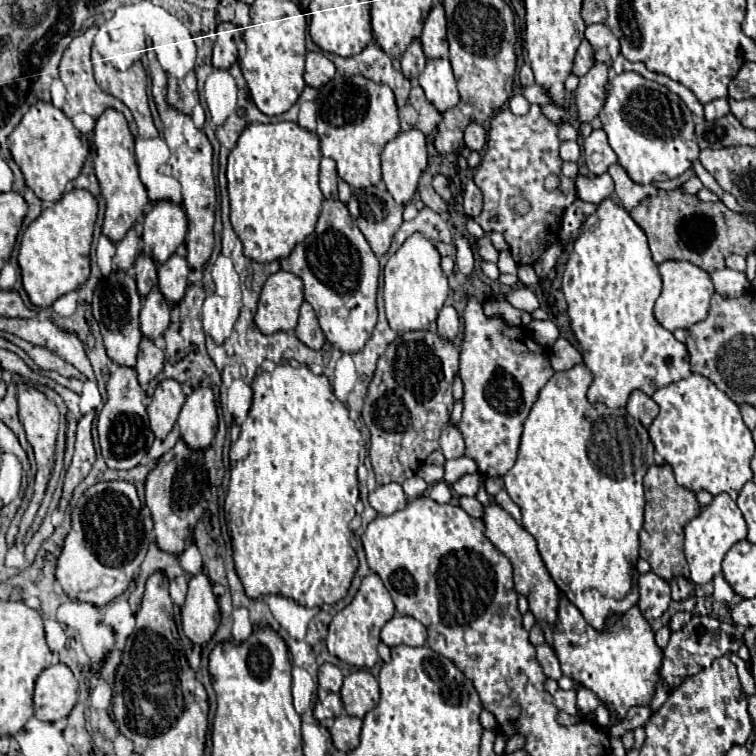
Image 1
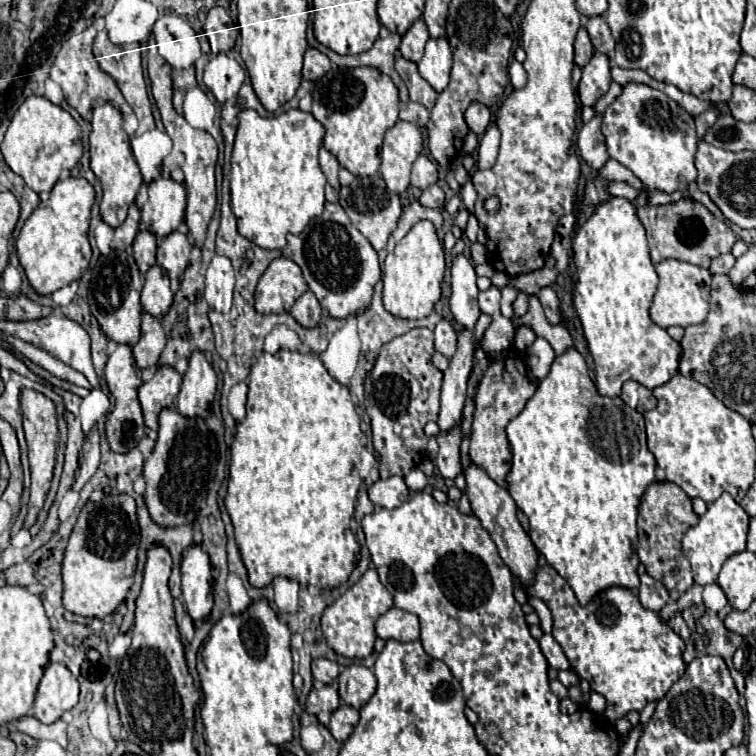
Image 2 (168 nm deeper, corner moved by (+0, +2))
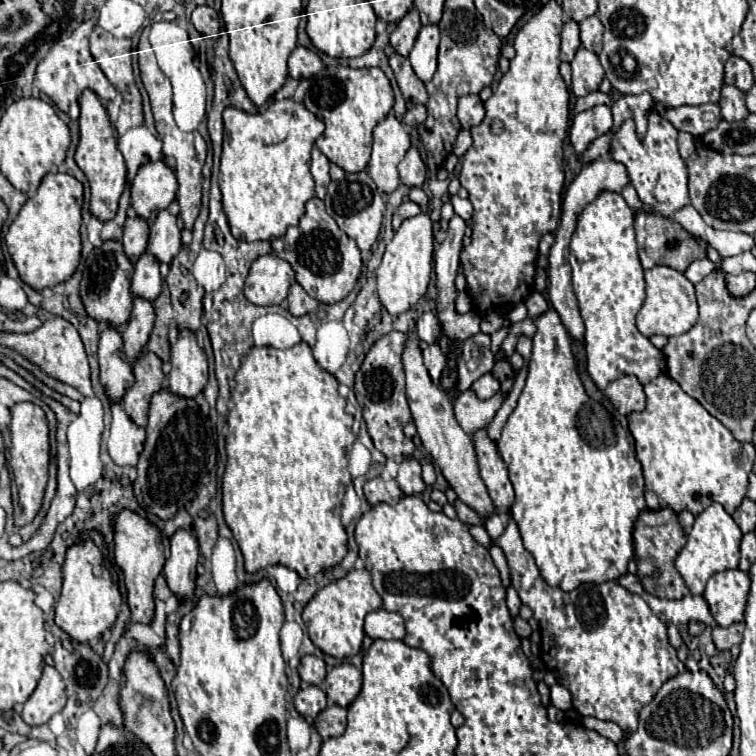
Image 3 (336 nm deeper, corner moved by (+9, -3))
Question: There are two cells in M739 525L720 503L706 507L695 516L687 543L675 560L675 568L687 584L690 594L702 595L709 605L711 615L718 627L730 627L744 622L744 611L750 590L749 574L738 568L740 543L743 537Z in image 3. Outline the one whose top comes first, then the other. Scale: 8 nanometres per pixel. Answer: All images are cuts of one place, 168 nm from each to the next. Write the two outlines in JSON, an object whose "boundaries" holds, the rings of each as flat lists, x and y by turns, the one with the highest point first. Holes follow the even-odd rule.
{"boundaries":[[[713,502,701,514,695,516,691,531,686,534,687,543,675,560,675,568,687,584,690,594,703,596,707,581,712,575,738,568,743,535,732,514,727,513,720,503]],[[739,568,720,571,708,579,703,598,716,626,725,628,744,622,749,590,749,574]]]}

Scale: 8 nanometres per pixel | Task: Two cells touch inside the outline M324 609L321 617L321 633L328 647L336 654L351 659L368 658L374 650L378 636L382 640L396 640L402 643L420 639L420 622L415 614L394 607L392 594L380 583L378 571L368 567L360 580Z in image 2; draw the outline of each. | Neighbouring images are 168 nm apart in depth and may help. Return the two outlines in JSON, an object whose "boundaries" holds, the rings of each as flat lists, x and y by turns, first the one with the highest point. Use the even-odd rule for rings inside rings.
{"boundaries":[[[374,566,368,567,360,580,324,609,321,617,321,633,328,647,336,654,351,659,368,658,374,650,377,634,375,625,382,614,394,607,392,594,380,583,378,571]],[[392,607,378,618,375,632,382,640,396,640,405,643,419,640,421,627,415,614]]]}

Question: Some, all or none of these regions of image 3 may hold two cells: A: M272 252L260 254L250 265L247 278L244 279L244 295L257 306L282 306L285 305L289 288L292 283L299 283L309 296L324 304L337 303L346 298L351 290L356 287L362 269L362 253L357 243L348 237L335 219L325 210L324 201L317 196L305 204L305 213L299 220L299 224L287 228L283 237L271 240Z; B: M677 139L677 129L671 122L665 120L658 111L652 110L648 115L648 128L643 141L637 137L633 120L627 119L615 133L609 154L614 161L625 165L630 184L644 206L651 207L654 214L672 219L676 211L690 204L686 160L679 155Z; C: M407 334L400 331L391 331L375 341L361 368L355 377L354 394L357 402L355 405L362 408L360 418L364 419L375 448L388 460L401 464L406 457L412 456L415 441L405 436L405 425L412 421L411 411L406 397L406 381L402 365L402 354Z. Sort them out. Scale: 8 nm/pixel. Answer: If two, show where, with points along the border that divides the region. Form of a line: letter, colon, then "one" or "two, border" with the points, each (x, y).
A: two, border (272, 252), (290, 265), (296, 281)
B: one
C: one

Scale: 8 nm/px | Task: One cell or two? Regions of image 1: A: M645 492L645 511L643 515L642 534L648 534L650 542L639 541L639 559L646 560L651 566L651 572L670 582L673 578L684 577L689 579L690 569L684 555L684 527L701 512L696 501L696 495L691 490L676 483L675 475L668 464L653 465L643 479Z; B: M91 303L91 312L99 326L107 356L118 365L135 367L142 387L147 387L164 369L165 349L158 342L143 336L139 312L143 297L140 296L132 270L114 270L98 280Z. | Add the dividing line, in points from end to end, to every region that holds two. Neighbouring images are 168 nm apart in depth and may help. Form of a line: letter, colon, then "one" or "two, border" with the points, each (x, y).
A: one
B: two, border (143, 336), (139, 341), (135, 366)

